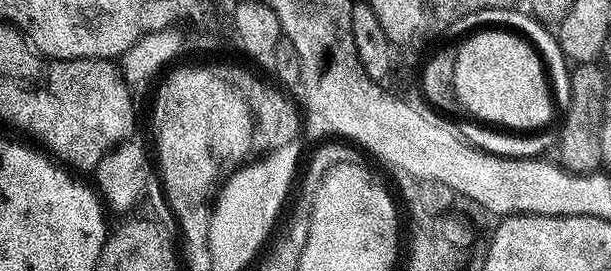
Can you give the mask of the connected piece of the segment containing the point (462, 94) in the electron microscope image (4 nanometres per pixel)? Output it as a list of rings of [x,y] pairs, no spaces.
[[[501,29],[476,30],[470,37],[464,38],[462,40],[464,43],[457,47],[451,86],[454,102],[459,102],[471,114],[468,116],[480,124],[510,129],[515,133],[528,133],[546,128],[546,123],[551,119],[553,93],[549,88],[548,78],[545,76],[545,64],[539,58],[539,52],[526,38],[497,30]]]

